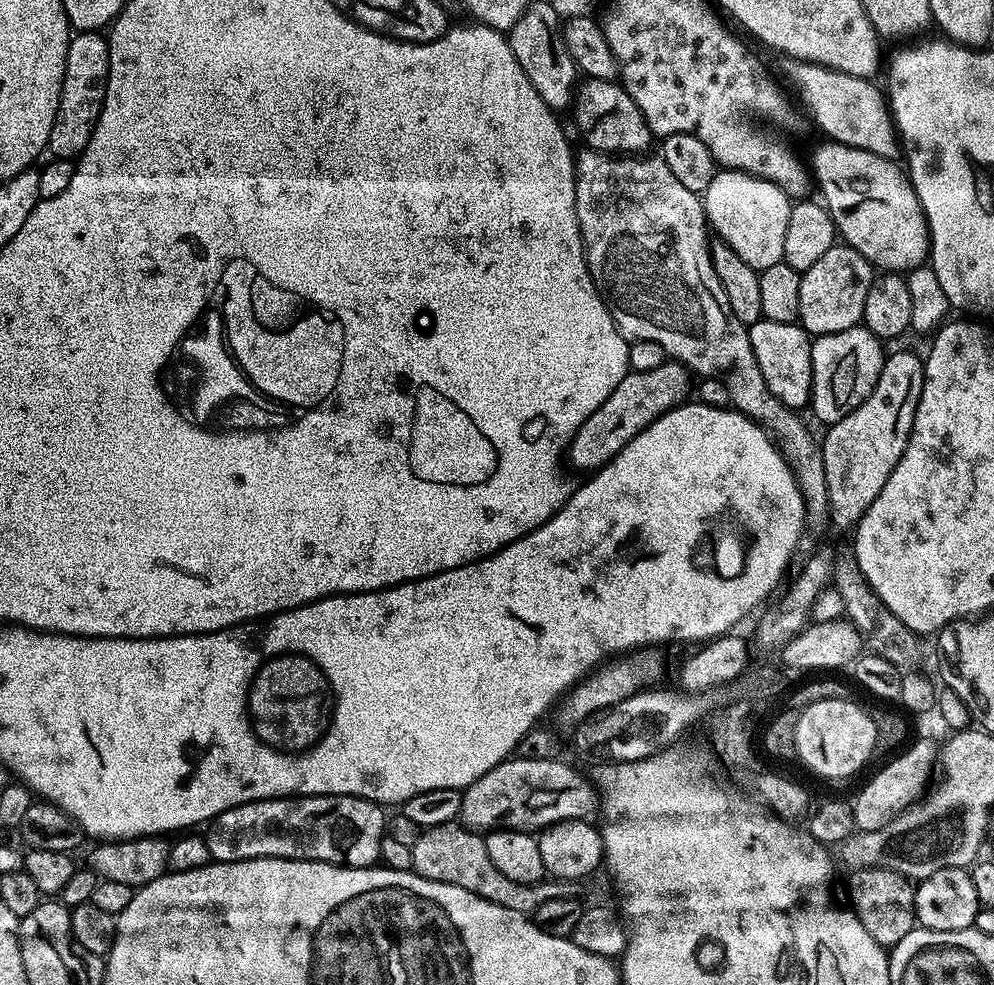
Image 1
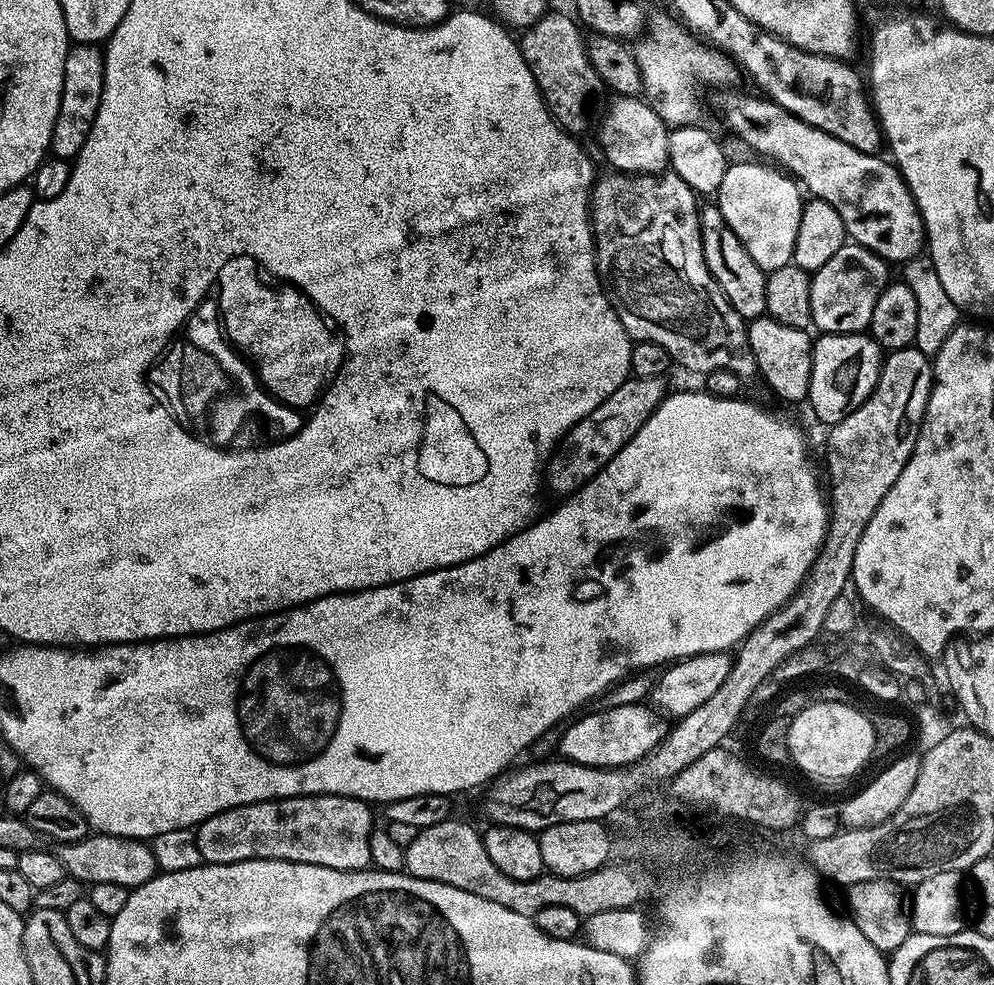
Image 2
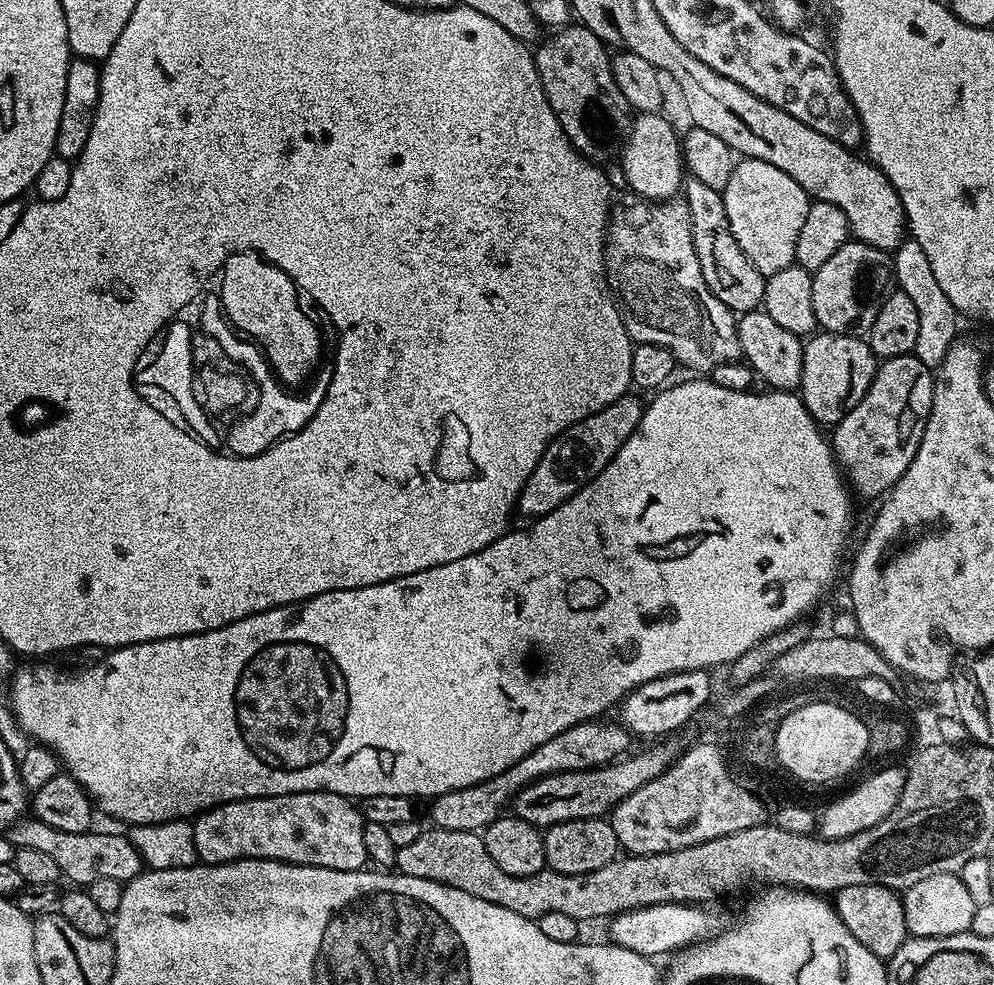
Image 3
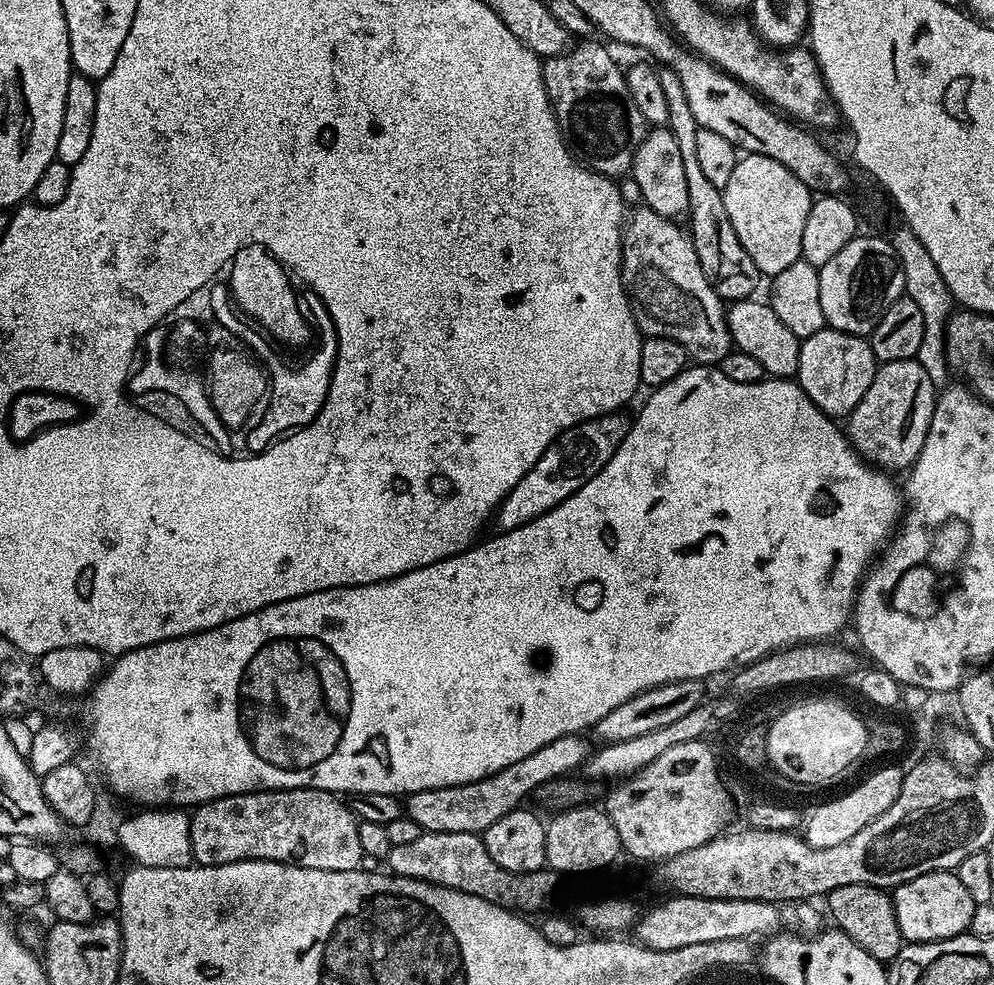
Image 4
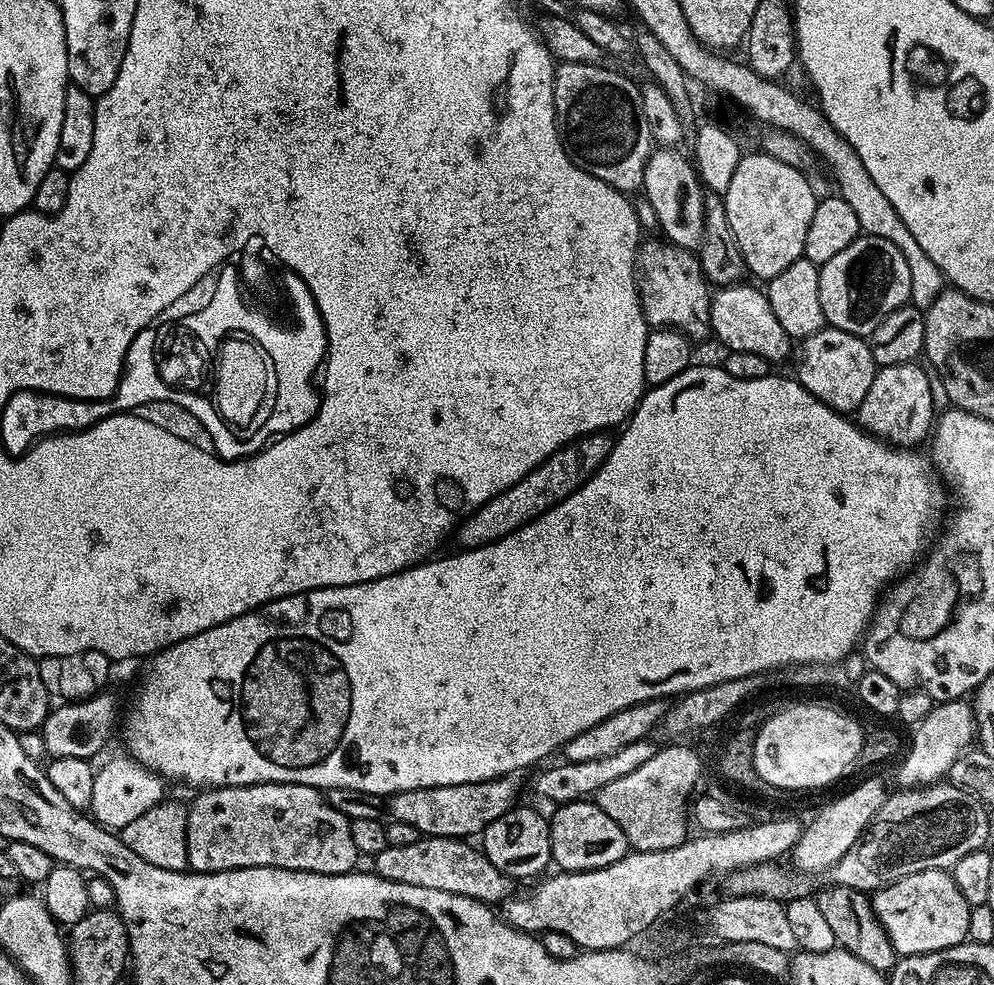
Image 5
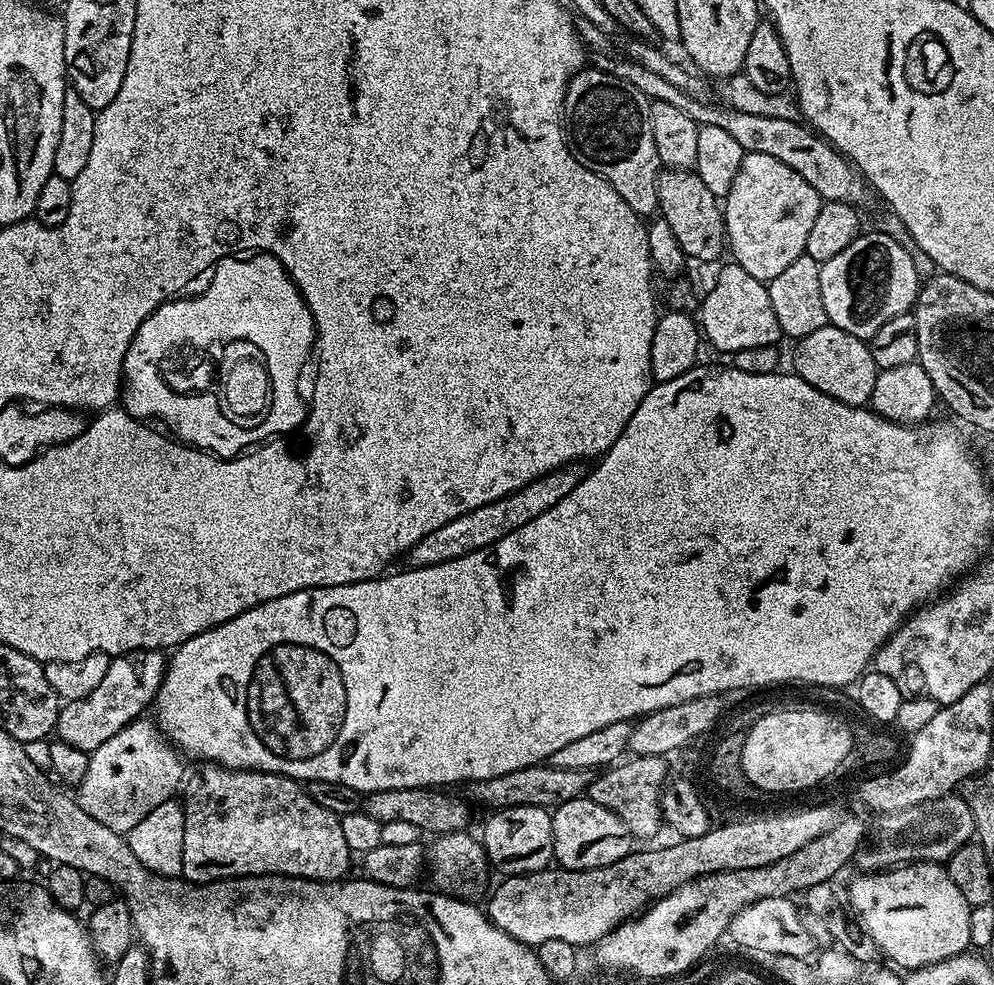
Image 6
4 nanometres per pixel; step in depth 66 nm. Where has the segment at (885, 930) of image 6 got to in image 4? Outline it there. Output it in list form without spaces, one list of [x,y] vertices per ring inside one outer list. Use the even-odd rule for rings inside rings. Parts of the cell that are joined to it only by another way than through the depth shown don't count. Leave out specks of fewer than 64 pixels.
[[[952,870],[922,874],[910,882],[900,884],[891,893],[891,898],[900,935],[905,941],[914,944],[965,935],[977,906],[974,898],[970,898],[966,886],[962,886]]]

